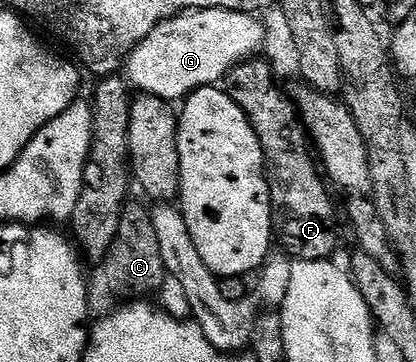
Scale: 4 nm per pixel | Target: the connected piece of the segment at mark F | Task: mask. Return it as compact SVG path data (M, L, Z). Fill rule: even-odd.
M250 58L232 68L225 75L223 91L243 110L261 143L273 203L273 227L279 244L281 240L280 247L298 260L329 260L337 248L339 208L333 205L325 189L322 173L313 166L315 158L297 105L281 93L280 86L273 81L272 66L261 59Z

